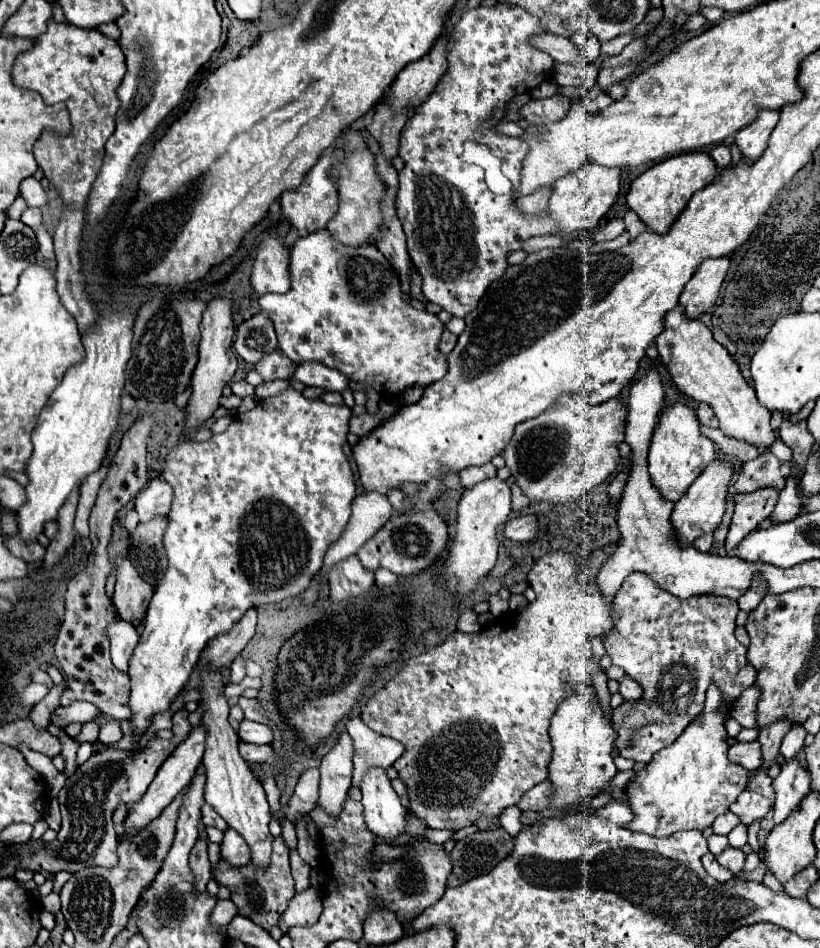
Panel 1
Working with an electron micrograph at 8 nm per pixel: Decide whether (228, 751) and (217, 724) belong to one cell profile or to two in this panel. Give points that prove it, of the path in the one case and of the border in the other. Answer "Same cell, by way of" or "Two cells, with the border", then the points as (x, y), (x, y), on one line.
Same cell, by way of (224, 736)

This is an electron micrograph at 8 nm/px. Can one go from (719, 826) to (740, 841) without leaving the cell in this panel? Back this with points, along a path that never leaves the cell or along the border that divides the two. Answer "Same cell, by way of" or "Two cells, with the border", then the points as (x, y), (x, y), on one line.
Two cells, with the border (727, 836), (730, 834), (730, 831), (732, 831), (732, 829), (734, 829), (734, 827), (736, 827), (736, 825), (739, 825), (741, 822)

